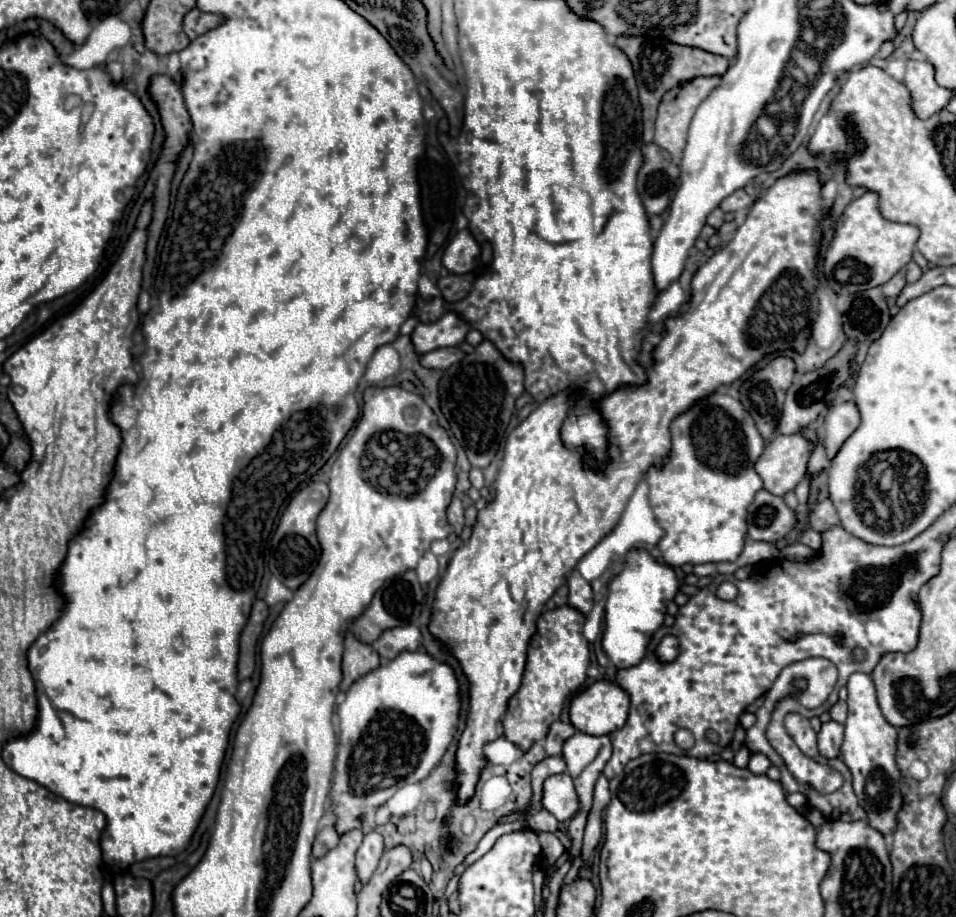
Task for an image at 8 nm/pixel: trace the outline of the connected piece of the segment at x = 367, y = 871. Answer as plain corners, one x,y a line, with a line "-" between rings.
378,832
366,834
356,854
356,870
358,870
358,878
362,884
366,884
366,880
370,880
370,876
374,874
374,868
378,866
382,852
384,852
382,836

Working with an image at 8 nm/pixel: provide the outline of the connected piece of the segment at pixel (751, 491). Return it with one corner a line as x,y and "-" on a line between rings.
716,392
716,394
712,394
712,396
708,396
708,398
700,400
700,402
696,402
688,412
680,414
680,416
672,422
670,430
672,430
670,462
668,462
666,466
662,466
662,468
650,468
650,472
646,474
646,482
648,482
648,486
650,486
648,498
650,498
650,504
652,504
652,508
654,508
656,520
658,520
658,524
660,524
660,528
664,530
664,536
660,538
660,542
658,542
656,546
658,546
658,550
660,550
660,554
662,554
662,558
664,558
664,562
666,562
668,566
704,564
704,562
734,562
734,560
740,556
742,548
744,548
744,540
746,540
746,512
748,512
748,506
752,504
754,494
762,488
762,480
760,480
760,476
758,476
756,470
754,470
754,464
756,464
756,460
760,458
760,454
762,454
762,450
764,450
764,442
762,442
762,448
760,448
760,438
762,438
762,436
758,434
752,416
742,408
742,404
740,404
736,398
732,398
732,396
728,396
728,394
720,394
720,392

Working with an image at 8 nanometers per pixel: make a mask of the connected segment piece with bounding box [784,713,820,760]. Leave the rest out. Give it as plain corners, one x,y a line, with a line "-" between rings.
790,713
784,719
784,726
792,740
798,744
798,748
806,756
810,756
814,760
820,758
818,748
816,748
816,732
812,730
810,722
804,716
800,716
799,713

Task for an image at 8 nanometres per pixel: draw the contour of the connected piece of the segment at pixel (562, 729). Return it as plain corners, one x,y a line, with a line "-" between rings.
556,720
554,724
550,724
550,732
546,736
546,742
544,742
544,750
548,756
558,756
562,754
562,746
564,742
576,732
576,728
572,724
566,724
566,722
560,722

